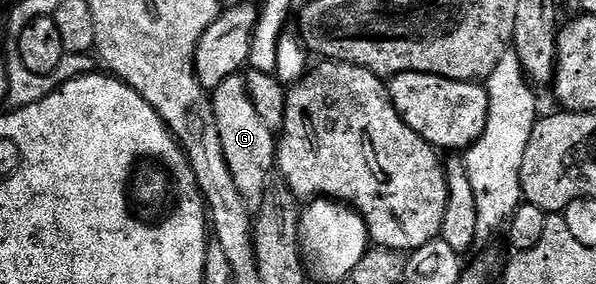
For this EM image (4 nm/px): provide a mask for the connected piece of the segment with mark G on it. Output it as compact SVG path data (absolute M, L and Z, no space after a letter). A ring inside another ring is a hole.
M237 74L226 78L217 88L211 89L210 97L214 118L217 119L218 133L222 140L222 151L229 167L230 175L238 186L238 194L249 206L259 205L260 199L270 187L268 175L276 168L277 133L262 123L262 118L254 111L254 102L246 90L244 76Z

